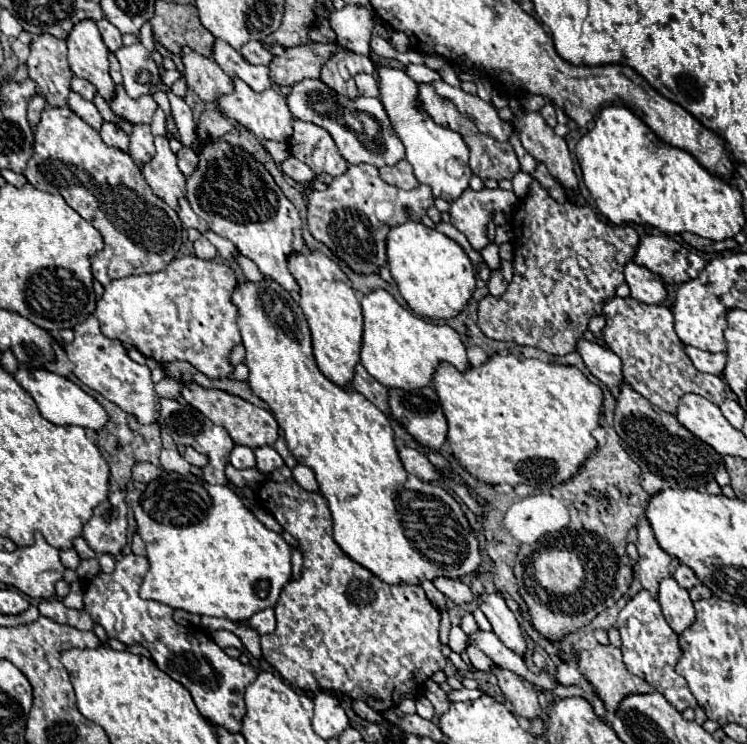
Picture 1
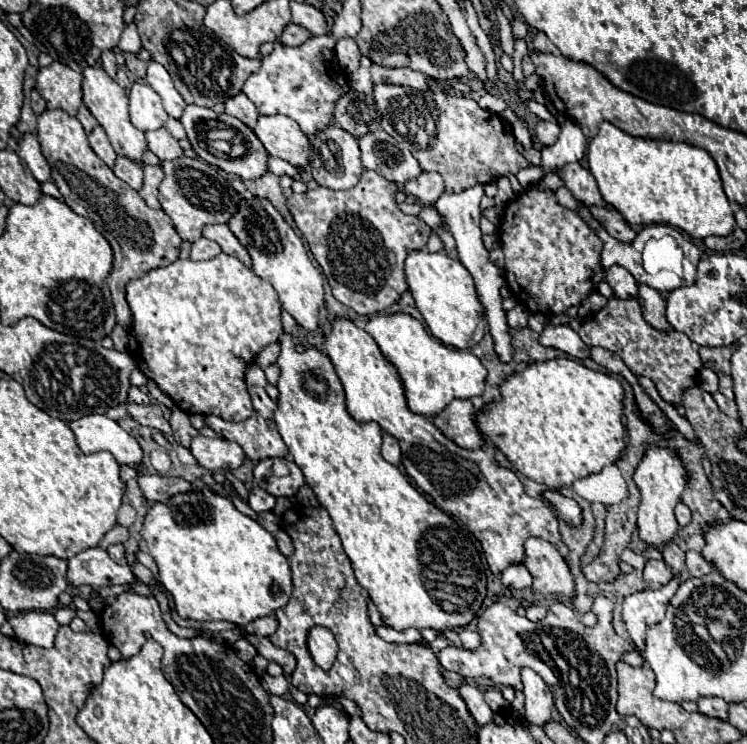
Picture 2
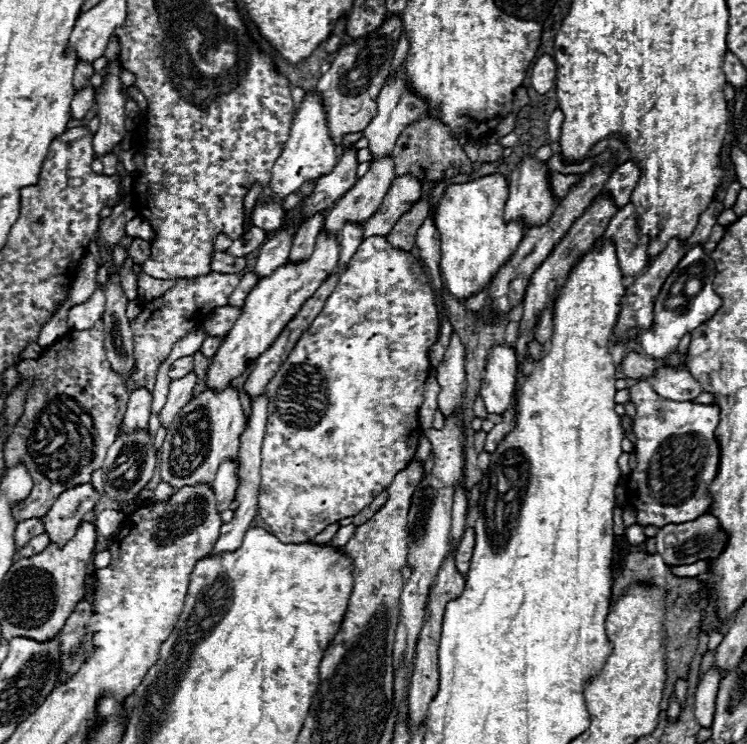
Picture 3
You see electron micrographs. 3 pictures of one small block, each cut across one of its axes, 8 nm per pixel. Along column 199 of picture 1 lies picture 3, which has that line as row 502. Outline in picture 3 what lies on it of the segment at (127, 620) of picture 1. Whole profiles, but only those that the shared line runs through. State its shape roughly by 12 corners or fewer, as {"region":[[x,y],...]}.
{"region":[[630,386],[640,526],[696,520],[720,448],[714,404]]}

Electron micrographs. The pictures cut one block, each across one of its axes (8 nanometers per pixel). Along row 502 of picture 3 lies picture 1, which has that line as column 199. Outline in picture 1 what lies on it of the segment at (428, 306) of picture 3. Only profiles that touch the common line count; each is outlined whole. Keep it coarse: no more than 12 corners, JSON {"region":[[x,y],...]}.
{"region":[[182,256],[112,280],[104,336],[230,376],[230,266]]}

